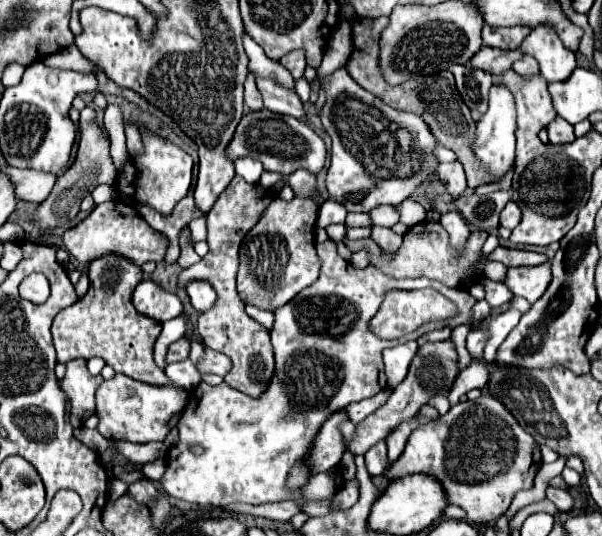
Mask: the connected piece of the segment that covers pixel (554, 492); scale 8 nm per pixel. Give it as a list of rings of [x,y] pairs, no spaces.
[[[549,487],[547,489],[547,499],[551,499],[561,511],[571,511],[573,509],[573,495],[567,489],[557,489],[557,487]]]

